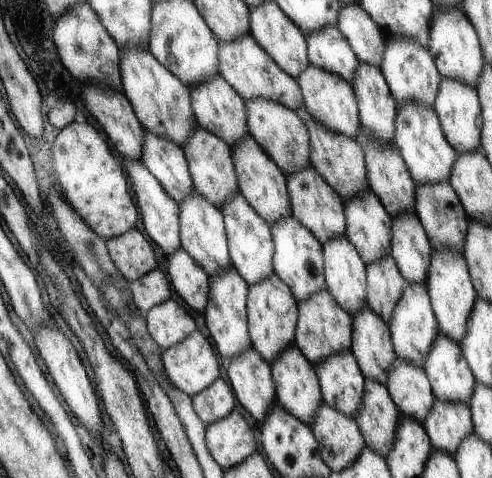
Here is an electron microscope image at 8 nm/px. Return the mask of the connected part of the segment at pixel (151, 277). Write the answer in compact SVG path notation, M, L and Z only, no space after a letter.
M159 267L130 282L129 288L133 302L143 313L164 302L172 294L170 282Z

